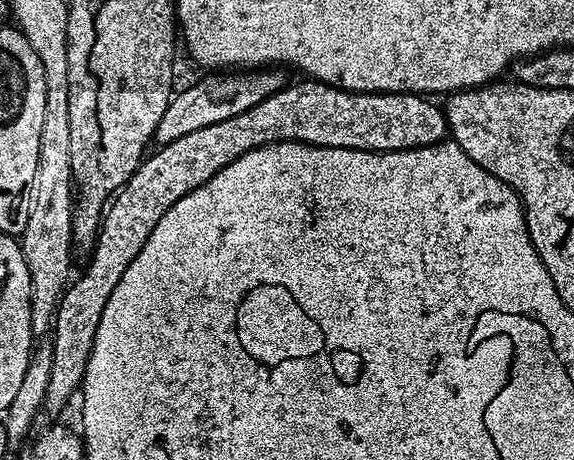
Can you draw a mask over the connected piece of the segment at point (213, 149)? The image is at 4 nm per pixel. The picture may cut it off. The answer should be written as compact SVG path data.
M317 80L302 81L306 82L298 82L295 86L293 83L284 90L277 90L260 104L248 108L248 112L240 112L240 116L220 120L220 124L208 124L208 128L196 128L196 132L188 132L188 136L180 136L180 140L159 145L158 151L143 158L137 172L114 195L102 215L102 226L98 229L98 237L94 239L89 251L90 263L79 278L77 275L67 285L58 304L58 313L54 315L52 376L48 380L48 392L44 392L42 405L42 414L45 417L50 417L50 420L57 419L54 417L69 404L70 397L73 394L75 397L81 391L88 358L92 356L92 344L96 340L96 328L100 328L100 316L104 316L104 308L108 305L116 284L120 284L120 276L128 272L128 264L132 264L132 260L140 256L140 248L148 244L148 236L152 236L152 228L160 224L160 216L164 216L164 212L168 212L168 208L172 208L176 200L188 196L188 192L200 188L200 184L208 184L208 180L212 180L216 172L232 164L232 160L244 156L244 152L252 152L273 142L303 142L309 146L373 150L376 154L383 154L411 150L417 146L431 146L447 137L446 111L429 97L421 94L355 94L353 90L341 90Z

